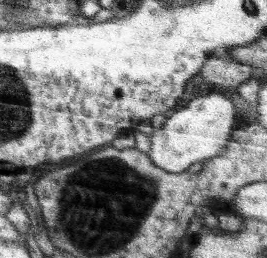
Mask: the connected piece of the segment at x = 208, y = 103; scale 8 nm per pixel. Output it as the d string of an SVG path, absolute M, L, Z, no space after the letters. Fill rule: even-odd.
M215 91L194 97L185 107L172 110L167 115L165 124L152 133L151 149L147 155L153 165L162 170L173 173L185 172L193 163L221 155L231 137L231 132L239 123L232 97L226 97Z

